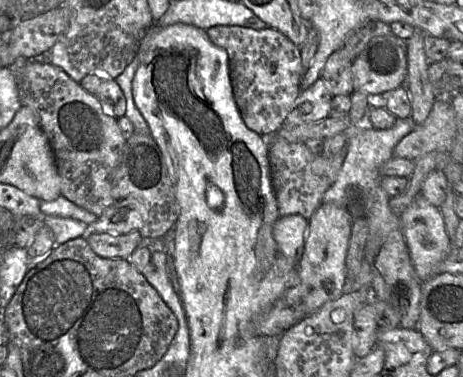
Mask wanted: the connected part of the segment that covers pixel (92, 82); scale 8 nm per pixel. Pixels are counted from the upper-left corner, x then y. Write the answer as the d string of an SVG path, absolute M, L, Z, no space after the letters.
M87 75L79 84L88 93L95 96L114 117L121 118L125 115L126 100L115 80Z

